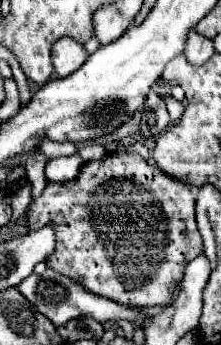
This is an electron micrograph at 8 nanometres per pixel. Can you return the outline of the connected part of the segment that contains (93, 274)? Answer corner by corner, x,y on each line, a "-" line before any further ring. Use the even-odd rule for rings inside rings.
107,153
97,161
85,163
73,181
47,183
43,193
29,203
25,221
29,231
55,223
55,251
47,259
47,265
53,271
71,277
99,297
137,309
167,307
183,279
185,265
203,251
195,223
193,187
151,167
137,153

